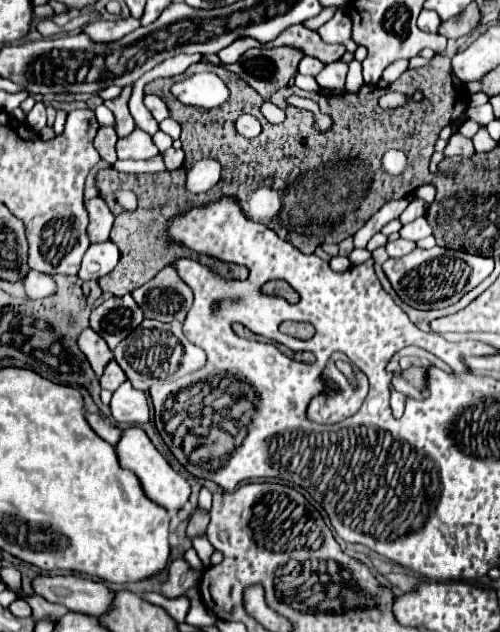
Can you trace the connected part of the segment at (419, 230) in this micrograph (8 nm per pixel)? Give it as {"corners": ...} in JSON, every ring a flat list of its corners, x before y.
{"corners":[[419,217,415,219,413,223,407,223,403,229,401,229,401,237,403,239,409,239,409,241,419,241,419,239,425,239,431,235,431,227,427,223,425,217]]}

